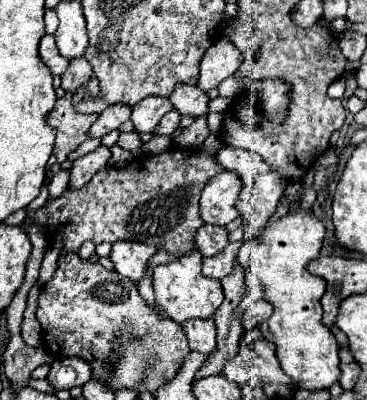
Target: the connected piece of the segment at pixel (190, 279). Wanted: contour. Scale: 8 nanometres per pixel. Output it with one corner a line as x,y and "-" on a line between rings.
194,251
194,253
188,253
186,257
176,257
170,263
154,267
152,281
154,281
154,291
156,291
156,303
176,323
182,323
192,317
210,319
214,315
214,311
220,307
220,303
224,301
220,281
204,277
200,273
200,265
202,265
202,255
198,251

